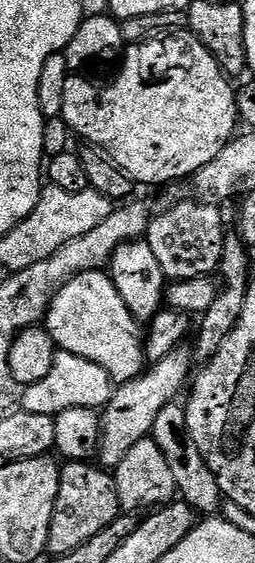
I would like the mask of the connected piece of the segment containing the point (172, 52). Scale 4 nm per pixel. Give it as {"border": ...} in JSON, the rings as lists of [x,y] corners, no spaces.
{"border":[[[166,33],[160,37],[147,39],[143,43],[130,43],[124,48],[124,59],[125,64],[122,65],[121,72],[117,75],[117,80],[102,93],[101,100],[89,99],[88,81],[80,79],[82,77],[80,74],[70,74],[63,85],[63,105],[61,106],[59,116],[60,122],[65,122],[79,138],[85,139],[81,141],[104,152],[107,158],[128,179],[133,180],[134,184],[141,185],[141,183],[146,183],[149,187],[157,187],[160,183],[173,183],[176,179],[186,178],[185,180],[188,180],[190,177],[196,175],[199,169],[203,169],[208,163],[215,161],[215,157],[219,157],[219,153],[228,145],[229,140],[234,138],[235,132],[238,130],[238,128],[236,129],[236,127],[239,127],[239,120],[237,118],[237,91],[235,87],[229,84],[229,80],[231,80],[230,76],[222,70],[217,58],[210,54],[191,33]]]}

